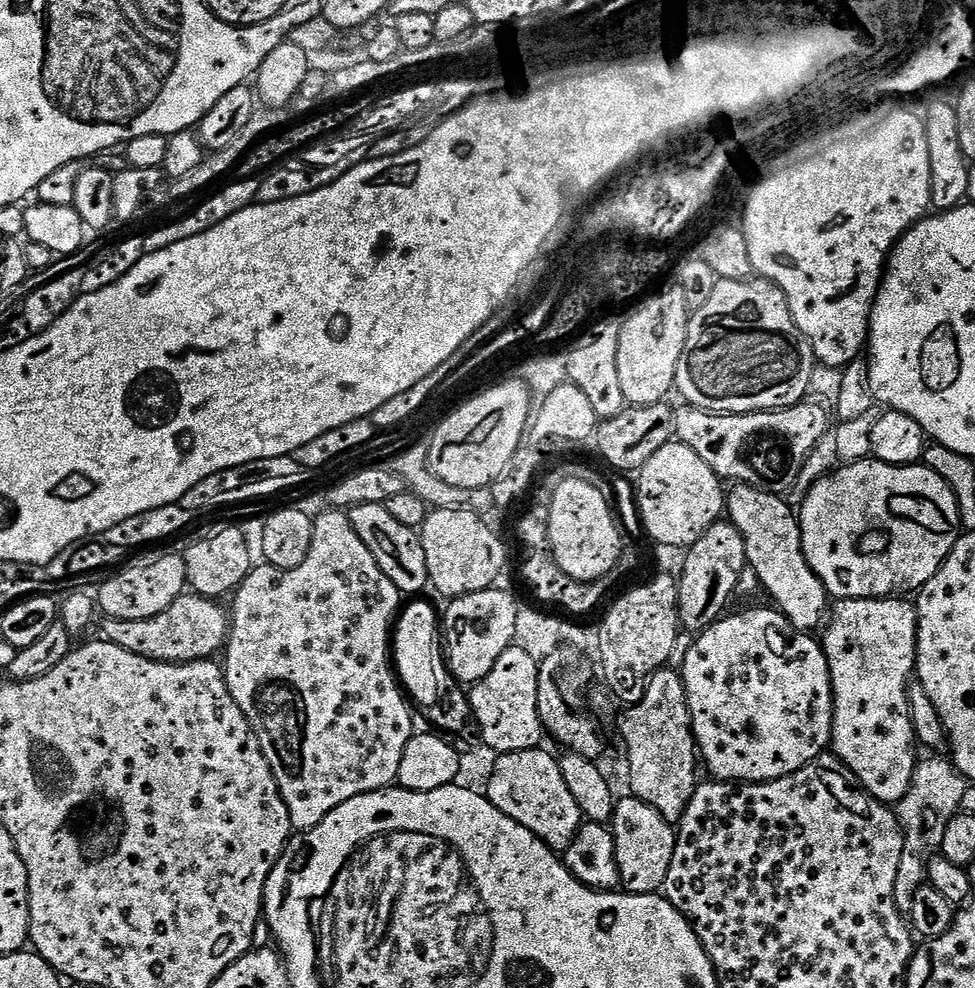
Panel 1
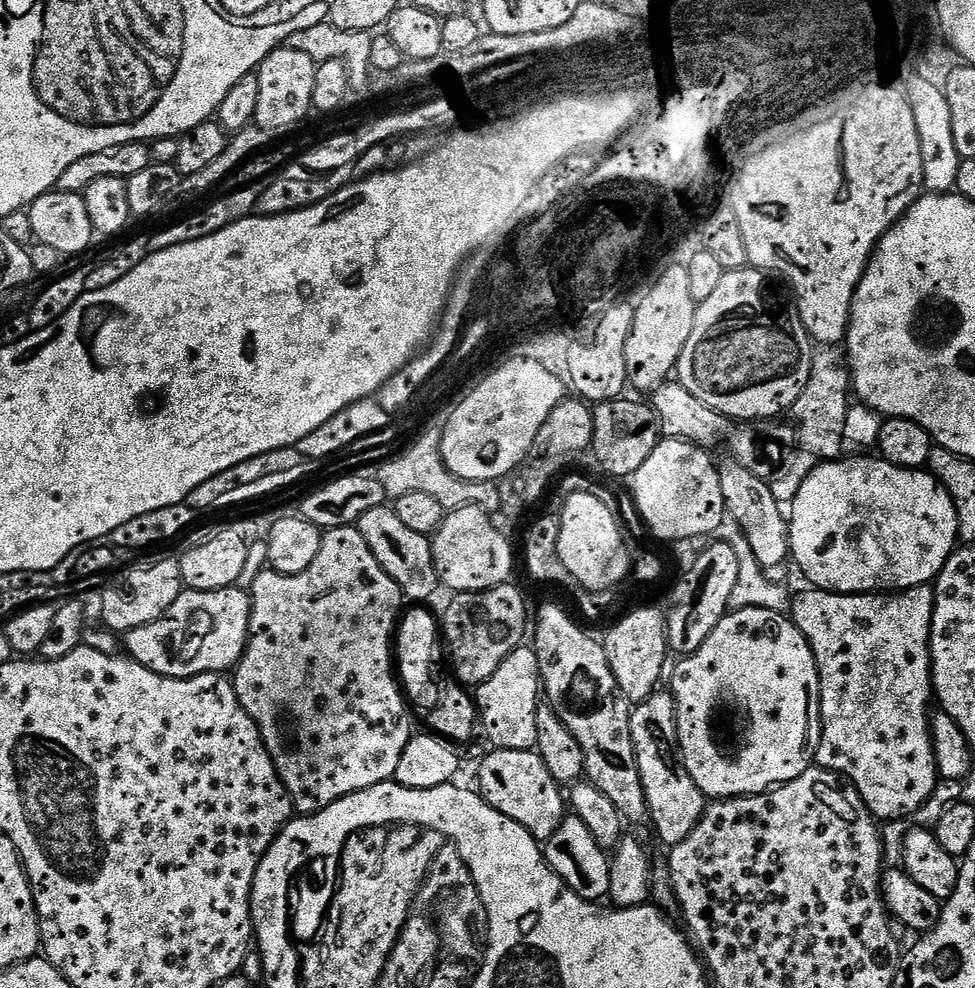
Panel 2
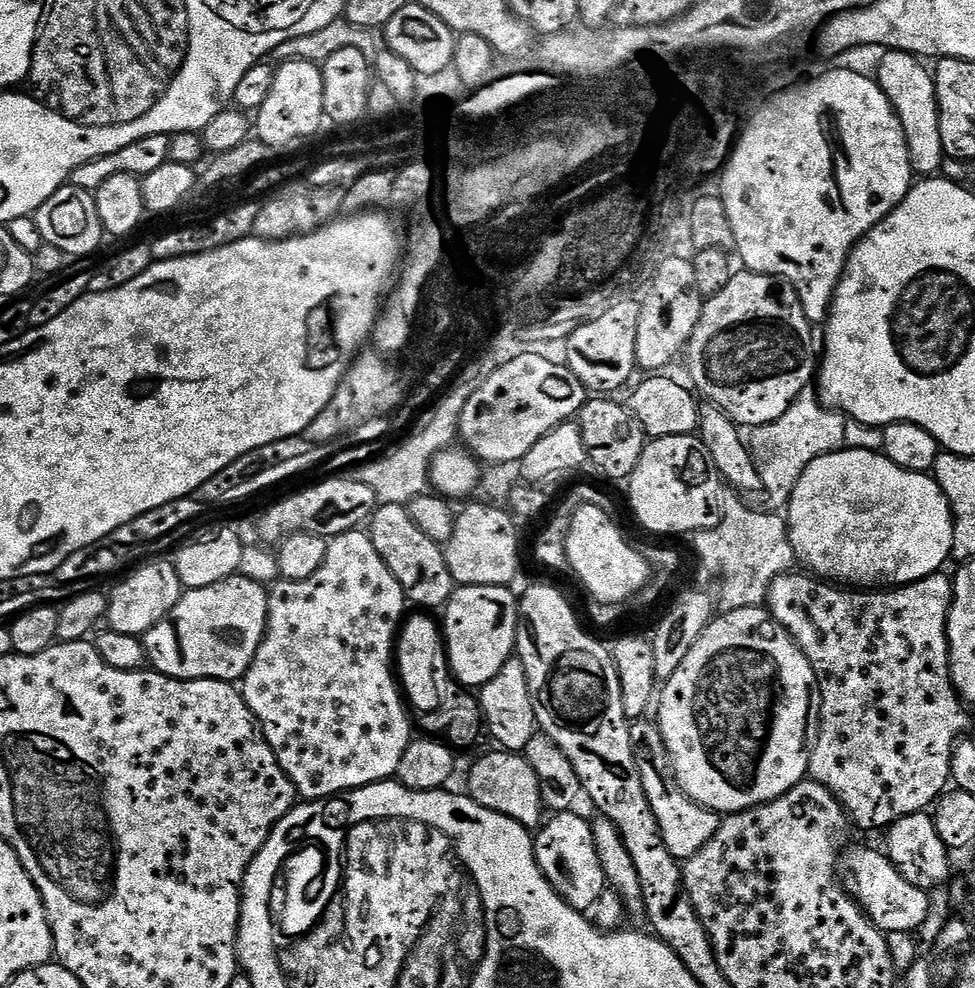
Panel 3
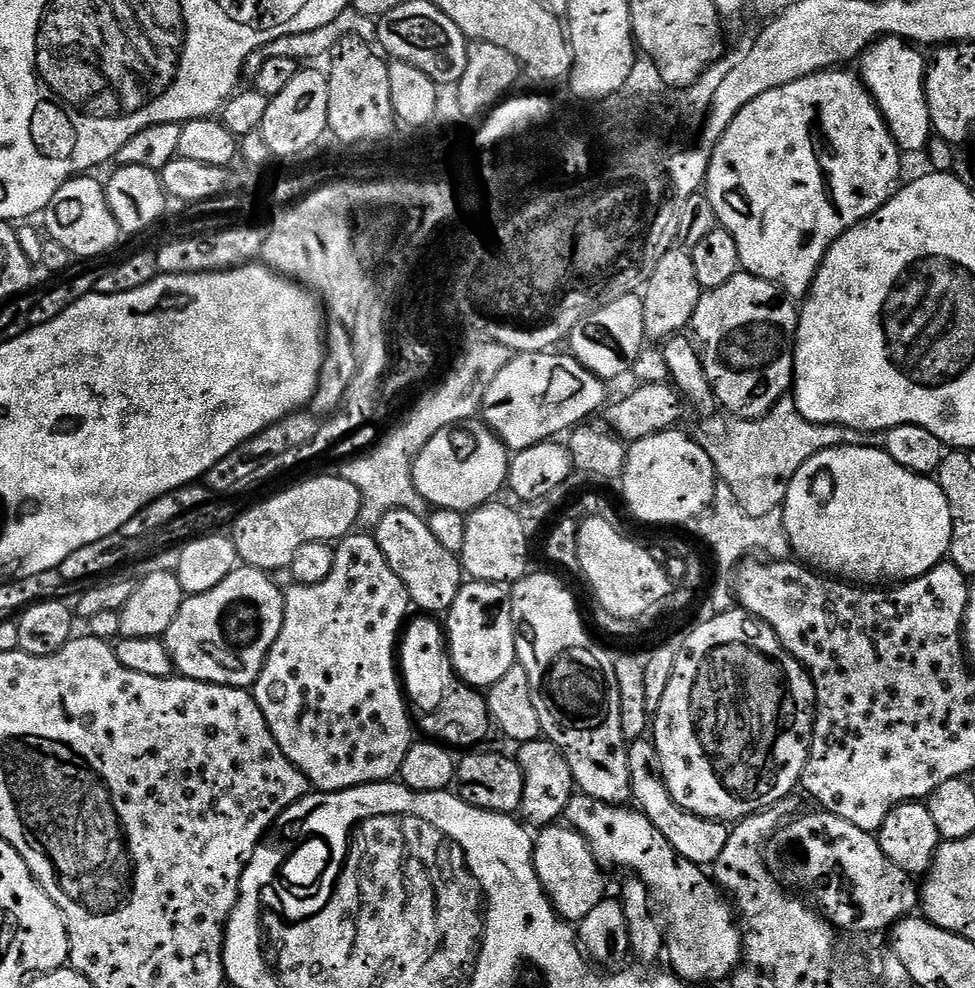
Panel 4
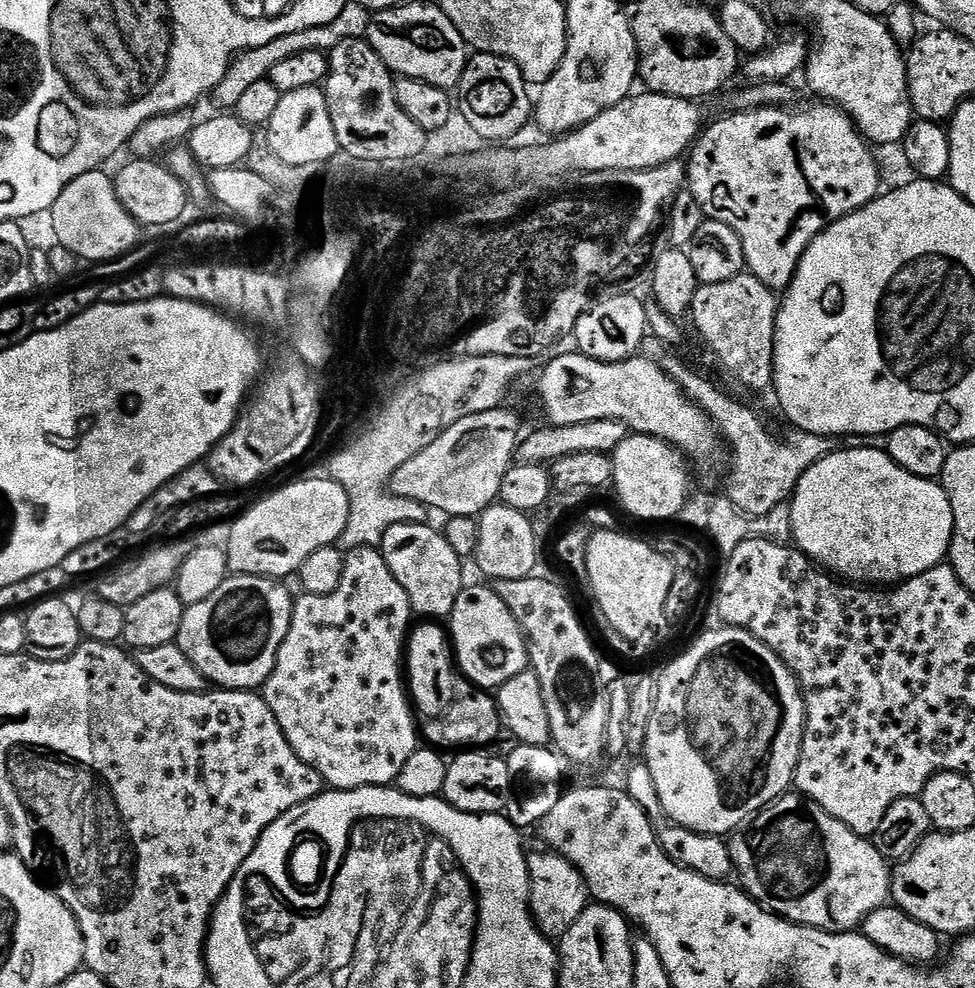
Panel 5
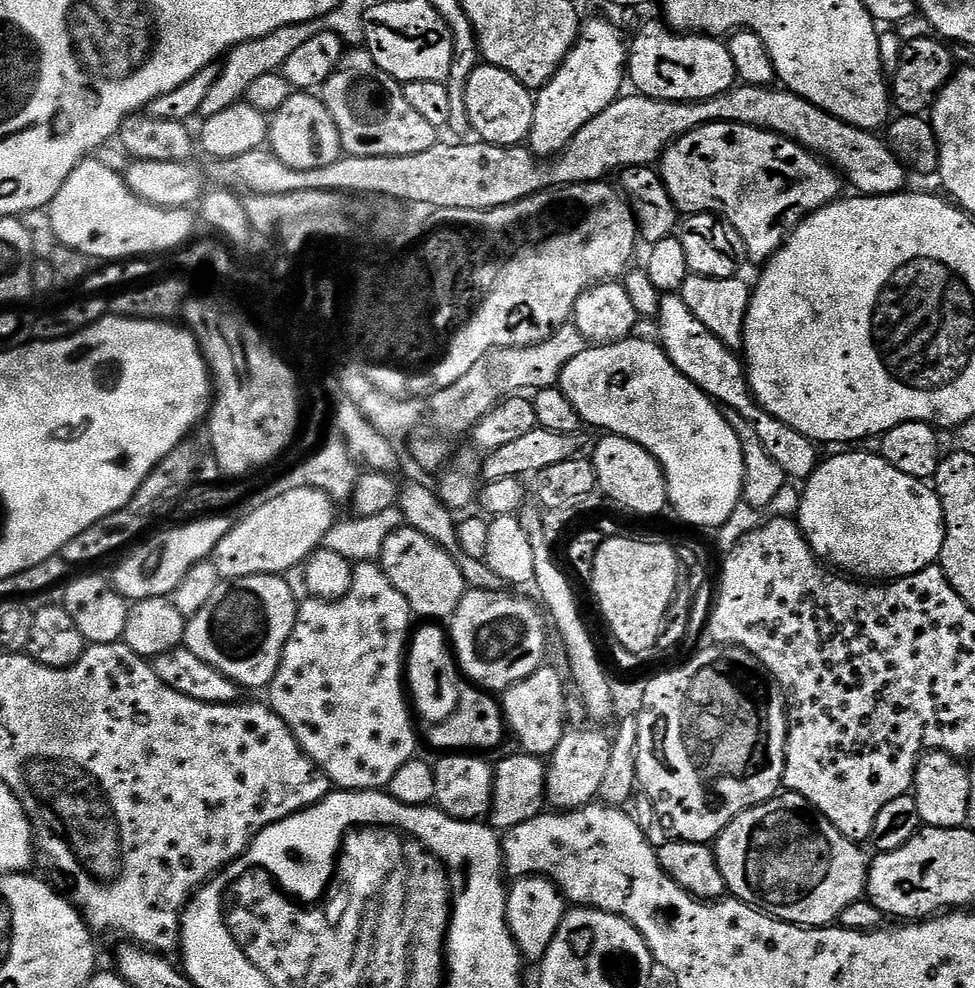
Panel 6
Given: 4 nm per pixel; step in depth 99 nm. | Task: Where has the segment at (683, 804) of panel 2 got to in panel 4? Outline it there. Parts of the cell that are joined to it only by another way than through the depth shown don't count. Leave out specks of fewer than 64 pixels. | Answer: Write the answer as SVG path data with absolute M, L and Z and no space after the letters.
M651 739L633 740L628 746L628 769L632 783L632 800L635 807L644 813L650 822L674 846L674 850L682 858L701 866L715 865L718 854L726 847L726 838L730 831L727 823L718 820L707 820L698 814L690 814L670 794L662 774L662 762L658 758L658 750Z

